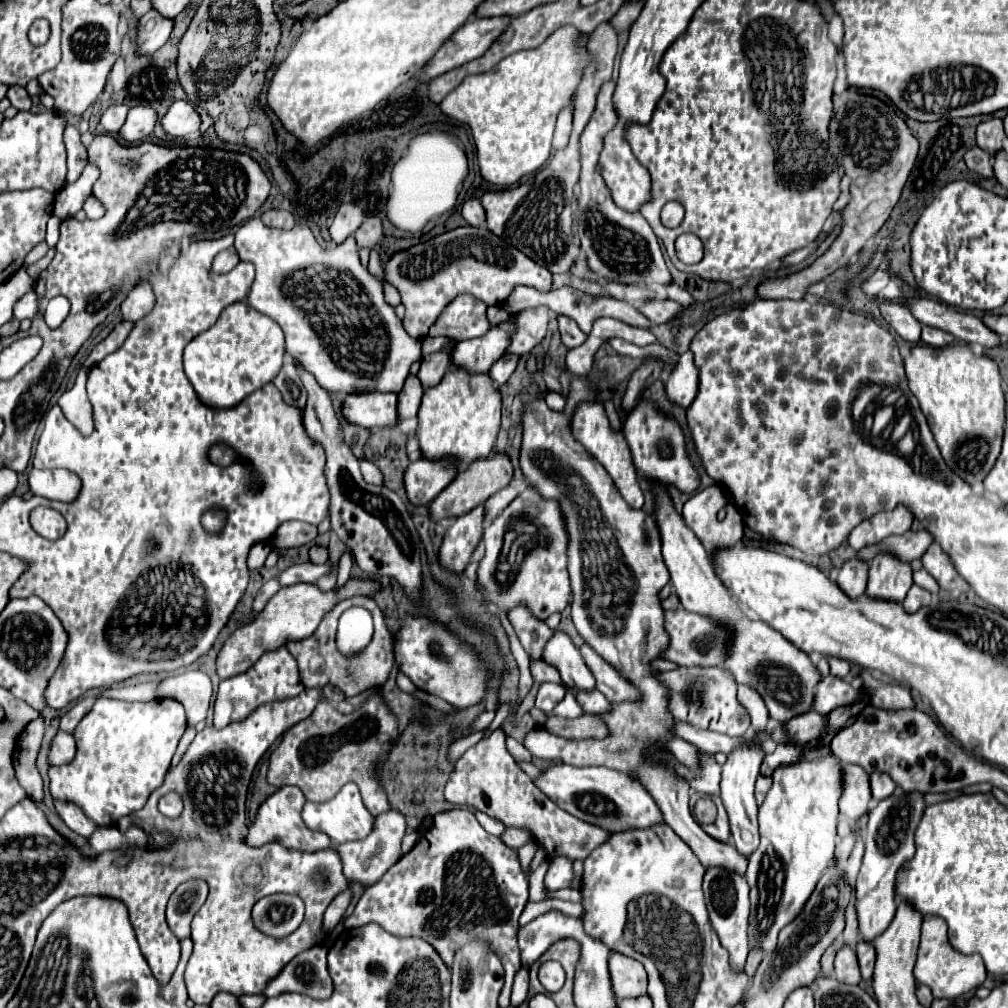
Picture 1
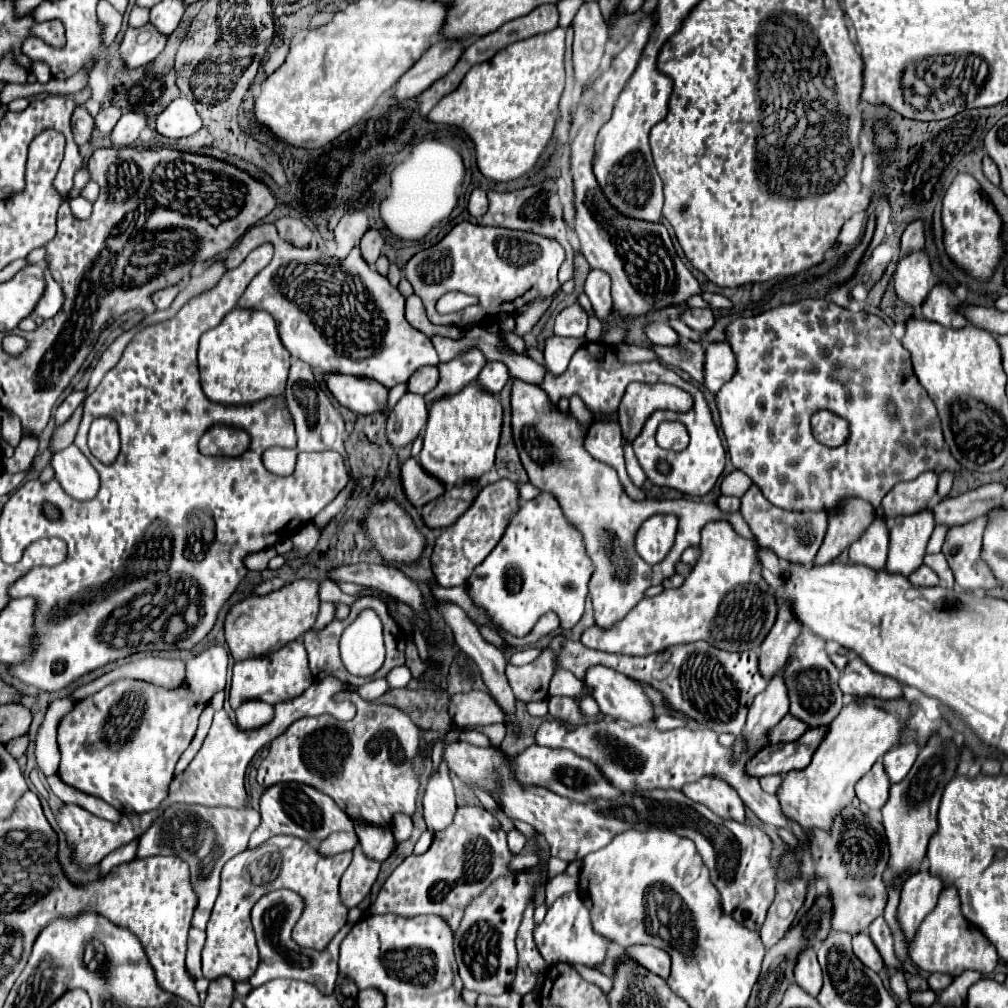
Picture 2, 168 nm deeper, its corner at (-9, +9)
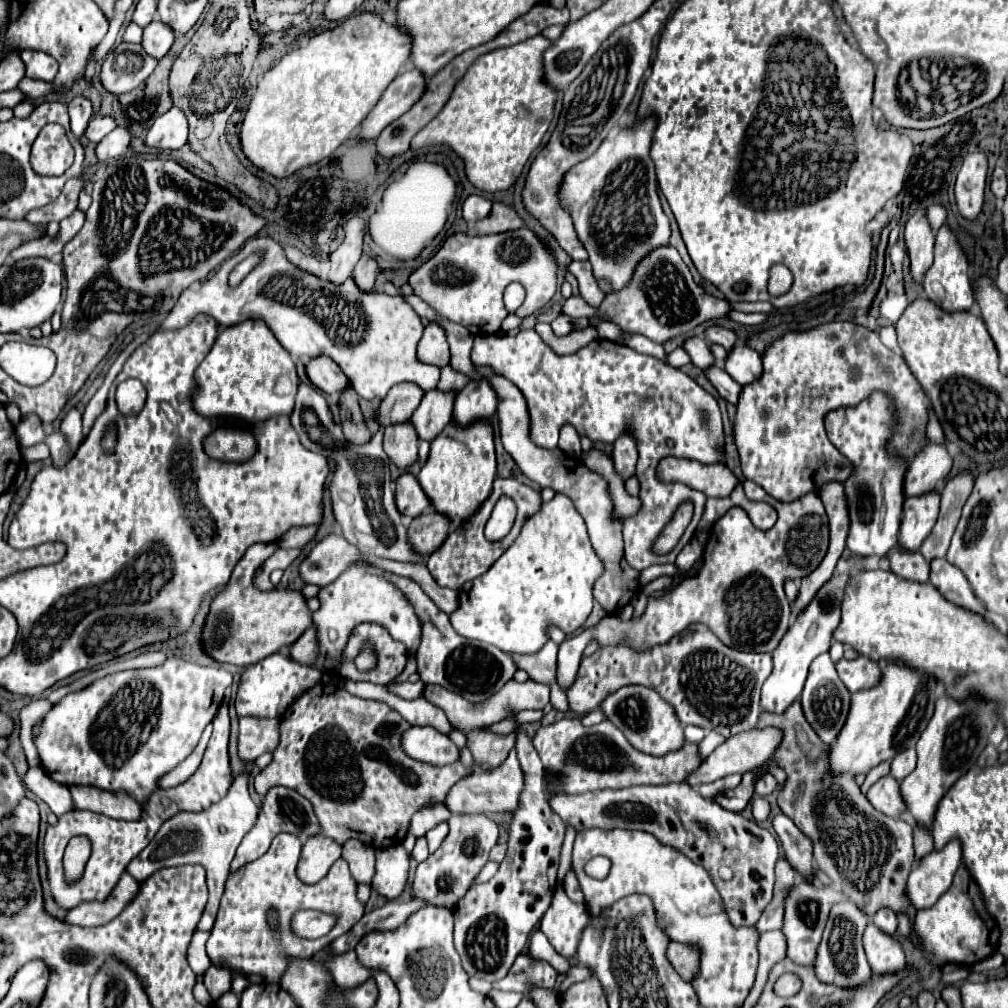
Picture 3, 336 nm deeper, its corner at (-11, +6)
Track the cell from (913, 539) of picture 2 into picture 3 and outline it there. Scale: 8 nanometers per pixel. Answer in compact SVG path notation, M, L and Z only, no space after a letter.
M931 491L927 495L905 499L903 503L903 521L899 531L899 549L919 551L923 539L931 535L939 513L939 493Z

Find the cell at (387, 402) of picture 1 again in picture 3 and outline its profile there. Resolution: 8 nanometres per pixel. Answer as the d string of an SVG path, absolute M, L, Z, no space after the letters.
M325 355L309 359L305 363L305 369L311 383L327 395L341 395L347 389L351 389L351 381L343 375L339 365Z

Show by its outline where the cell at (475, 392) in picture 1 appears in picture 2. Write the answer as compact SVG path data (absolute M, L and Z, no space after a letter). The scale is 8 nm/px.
M477 384L465 386L461 394L445 400L437 400L429 408L427 432L423 440L423 450L419 454L419 464L429 476L445 486L461 482L477 482L485 472L493 468L495 450L501 434L503 410L499 398L483 392Z

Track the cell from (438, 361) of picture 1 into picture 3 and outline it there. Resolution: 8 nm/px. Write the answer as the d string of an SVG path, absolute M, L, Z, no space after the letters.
M415 383L395 385L387 393L387 397L381 401L379 411L377 411L377 421L381 425L409 421L413 411L421 403L421 397L423 397L423 391L419 391L419 387Z

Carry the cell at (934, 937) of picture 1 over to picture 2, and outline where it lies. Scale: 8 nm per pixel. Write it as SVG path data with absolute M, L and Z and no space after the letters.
M955 886L943 888L939 894L937 906L925 916L921 926L917 928L913 942L909 944L909 958L927 972L947 972L951 976L959 976L965 970L979 970L981 974L991 974L997 966L995 946L977 930L971 922L965 920L961 912L961 900Z

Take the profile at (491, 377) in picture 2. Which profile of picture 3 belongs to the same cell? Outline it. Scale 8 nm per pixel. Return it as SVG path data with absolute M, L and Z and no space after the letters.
M471 381L463 391L457 393L455 397L455 407L453 407L453 419L457 423L469 423L471 419L489 419L497 409L497 395L493 387L485 381Z

